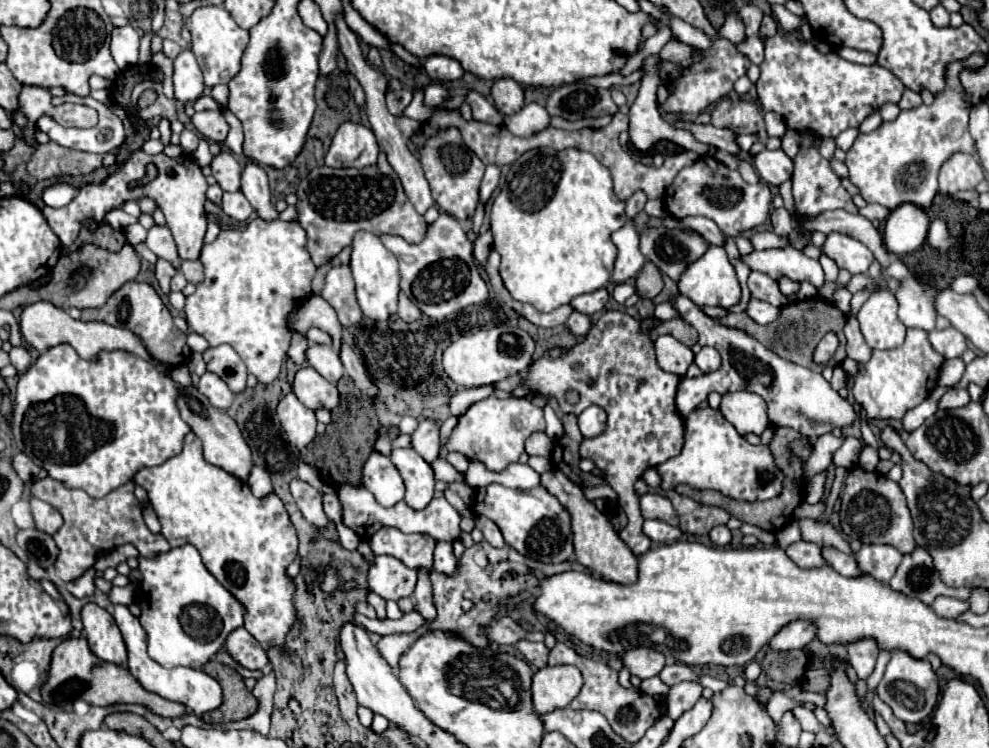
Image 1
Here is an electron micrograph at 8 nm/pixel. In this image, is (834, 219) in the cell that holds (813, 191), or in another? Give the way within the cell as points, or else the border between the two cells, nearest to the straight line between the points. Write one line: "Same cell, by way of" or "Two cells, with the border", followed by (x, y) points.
Two cells, with the border (791, 180), (795, 208), (797, 214), (801, 216), (816, 218), (827, 210), (836, 209), (858, 213)

